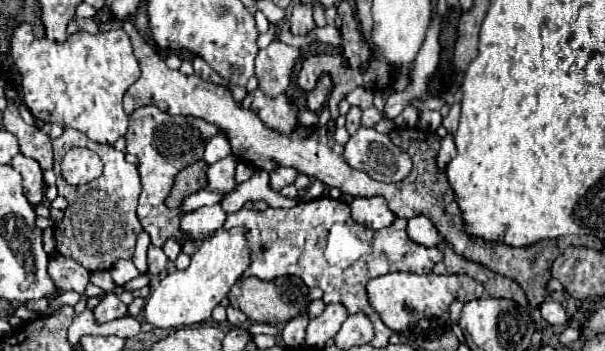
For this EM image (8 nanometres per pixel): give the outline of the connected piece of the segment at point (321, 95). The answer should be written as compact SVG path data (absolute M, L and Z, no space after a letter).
M321 75L317 87L315 87L313 91L309 91L309 95L307 95L307 107L309 107L311 111L319 113L319 111L325 107L331 89L333 89L333 81L331 81L331 77L329 77L329 75Z

